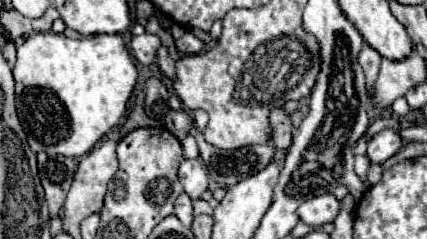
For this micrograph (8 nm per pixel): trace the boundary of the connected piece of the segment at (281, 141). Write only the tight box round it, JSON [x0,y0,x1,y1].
[269,108,293,150]

